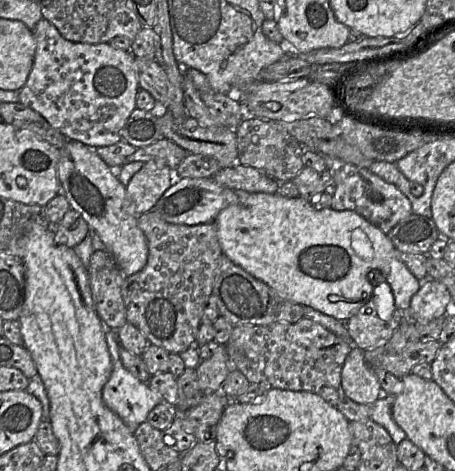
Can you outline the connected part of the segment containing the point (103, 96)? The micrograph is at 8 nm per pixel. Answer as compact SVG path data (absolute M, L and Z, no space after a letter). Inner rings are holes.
M41 18L33 30L36 52L31 72L25 85L19 90L19 103L38 112L53 128L68 140L98 148L118 143L120 130L136 109L136 97L140 90L136 59L130 51L113 47L110 43L87 44L66 40L58 29Z

